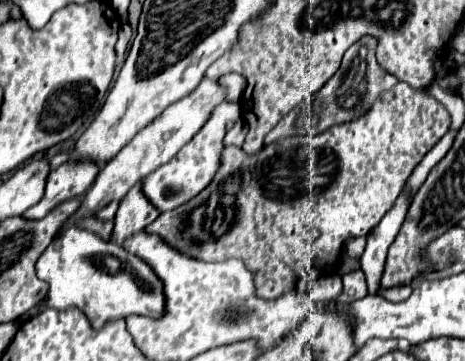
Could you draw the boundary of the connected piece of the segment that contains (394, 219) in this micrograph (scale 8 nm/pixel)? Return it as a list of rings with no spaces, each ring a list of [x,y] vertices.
[[[400,198],[394,208],[382,218],[382,222],[368,234],[368,244],[366,238],[352,238],[346,242],[346,246],[366,246],[360,264],[362,264],[362,272],[366,276],[368,282],[368,293],[375,295],[380,288],[380,279],[384,272],[384,262],[386,262],[386,254],[388,254],[388,246],[394,242],[406,210],[408,210],[408,200]]]

